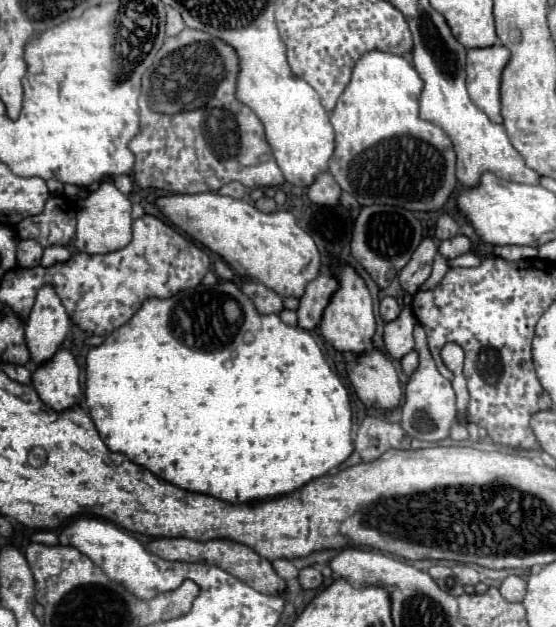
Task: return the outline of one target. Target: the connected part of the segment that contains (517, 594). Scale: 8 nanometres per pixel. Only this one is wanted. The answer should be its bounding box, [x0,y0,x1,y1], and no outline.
[501,575,527,601]

